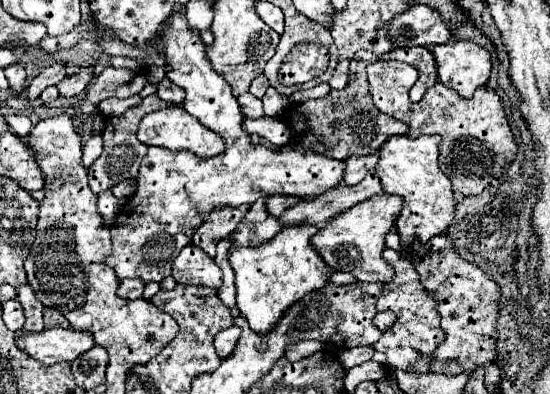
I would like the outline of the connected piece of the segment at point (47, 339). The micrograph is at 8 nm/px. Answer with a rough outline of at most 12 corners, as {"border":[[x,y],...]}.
{"border":[[86,331],[16,333],[16,347],[44,365],[94,347]]}

